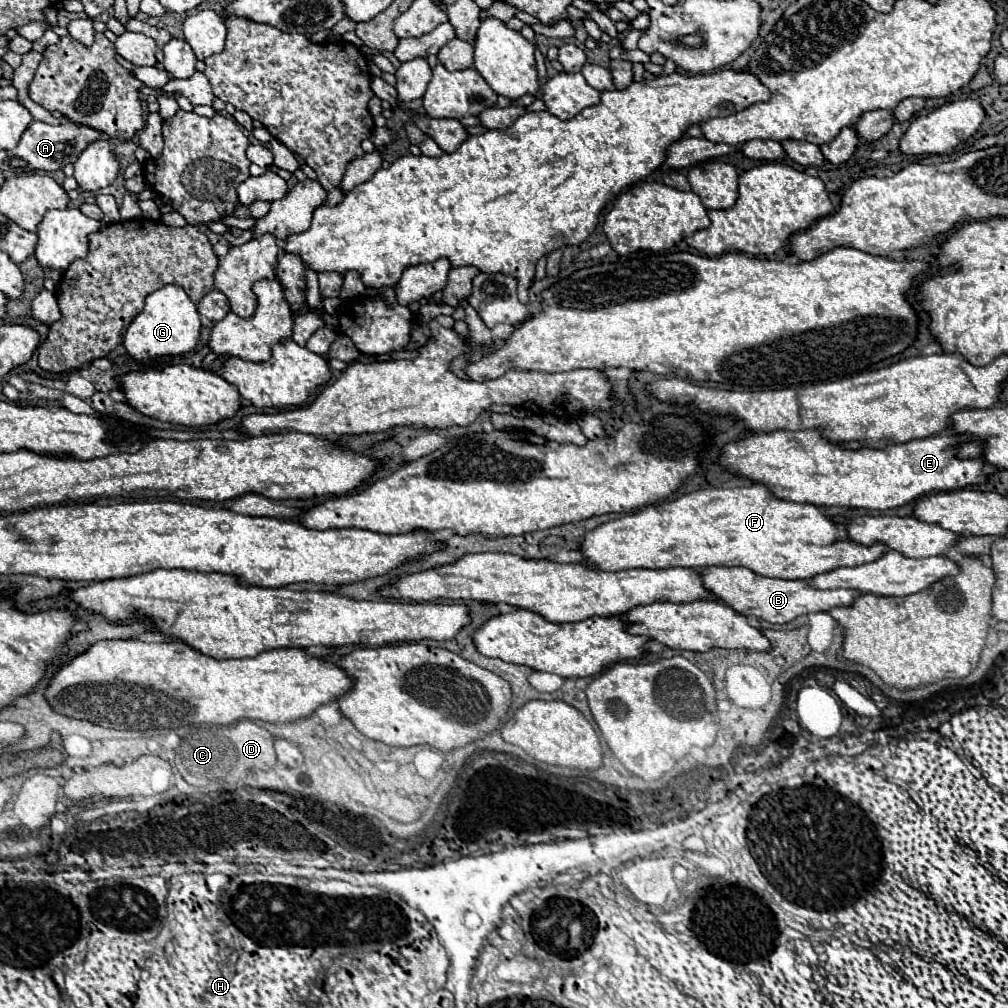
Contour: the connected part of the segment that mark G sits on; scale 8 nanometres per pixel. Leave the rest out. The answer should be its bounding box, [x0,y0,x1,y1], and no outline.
[123,284,201,362]

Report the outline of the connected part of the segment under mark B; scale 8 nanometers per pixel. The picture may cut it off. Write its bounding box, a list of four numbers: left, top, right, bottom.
[703,566,861,624]

